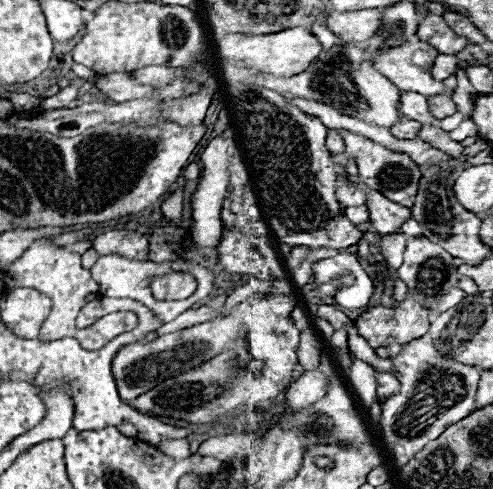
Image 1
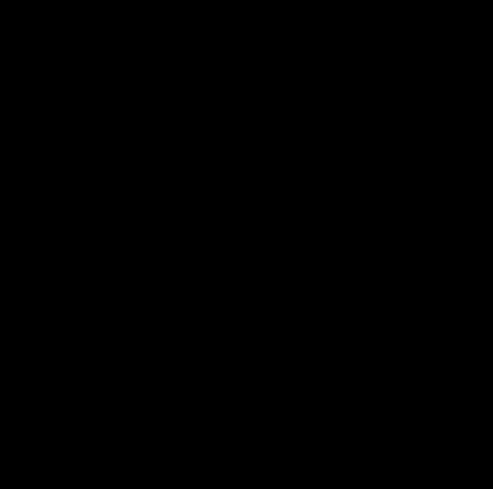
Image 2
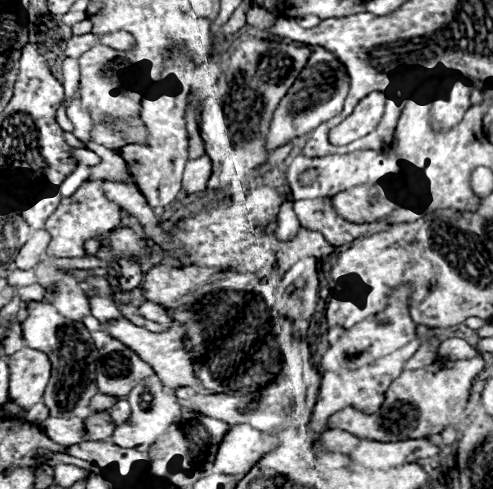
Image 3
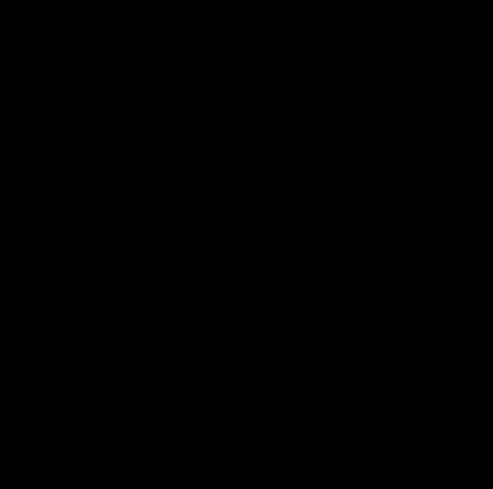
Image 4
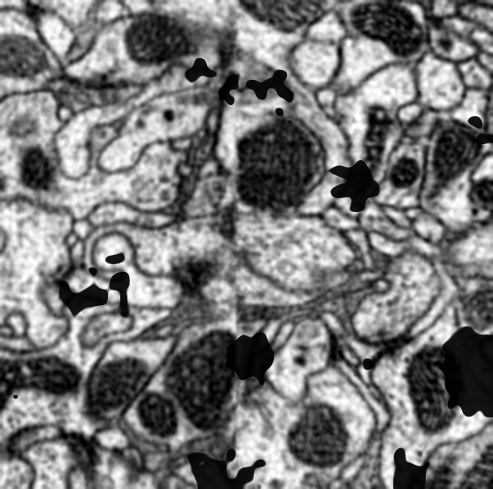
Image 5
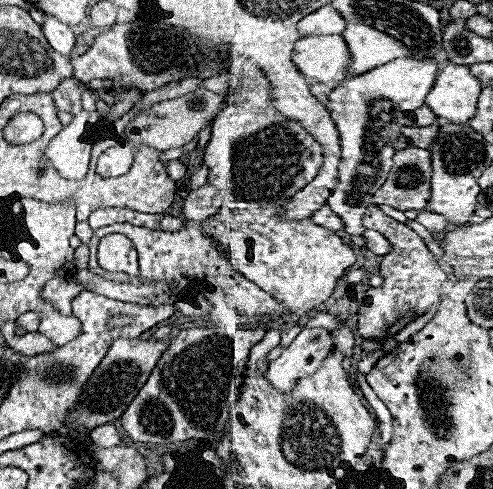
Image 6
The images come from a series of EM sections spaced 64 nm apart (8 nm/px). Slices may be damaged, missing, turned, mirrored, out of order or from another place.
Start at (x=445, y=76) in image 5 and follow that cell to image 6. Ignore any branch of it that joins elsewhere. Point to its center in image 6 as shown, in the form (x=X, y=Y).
(x=455, y=96)

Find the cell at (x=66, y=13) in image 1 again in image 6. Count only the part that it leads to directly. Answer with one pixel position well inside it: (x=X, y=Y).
(x=60, y=36)

